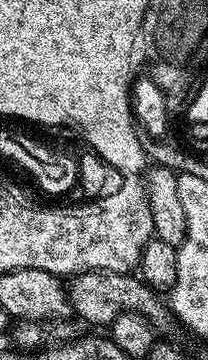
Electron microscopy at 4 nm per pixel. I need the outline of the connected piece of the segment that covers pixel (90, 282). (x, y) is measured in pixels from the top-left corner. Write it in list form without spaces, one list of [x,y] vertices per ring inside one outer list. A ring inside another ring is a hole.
[[[88,270],[84,274],[77,274],[67,283],[68,299],[72,301],[75,317],[89,322],[92,326],[111,327],[113,320],[119,314],[134,312],[143,316],[157,332],[168,330],[174,326],[171,309],[166,305],[159,293],[151,286],[145,286],[135,273],[119,274],[105,270]]]

